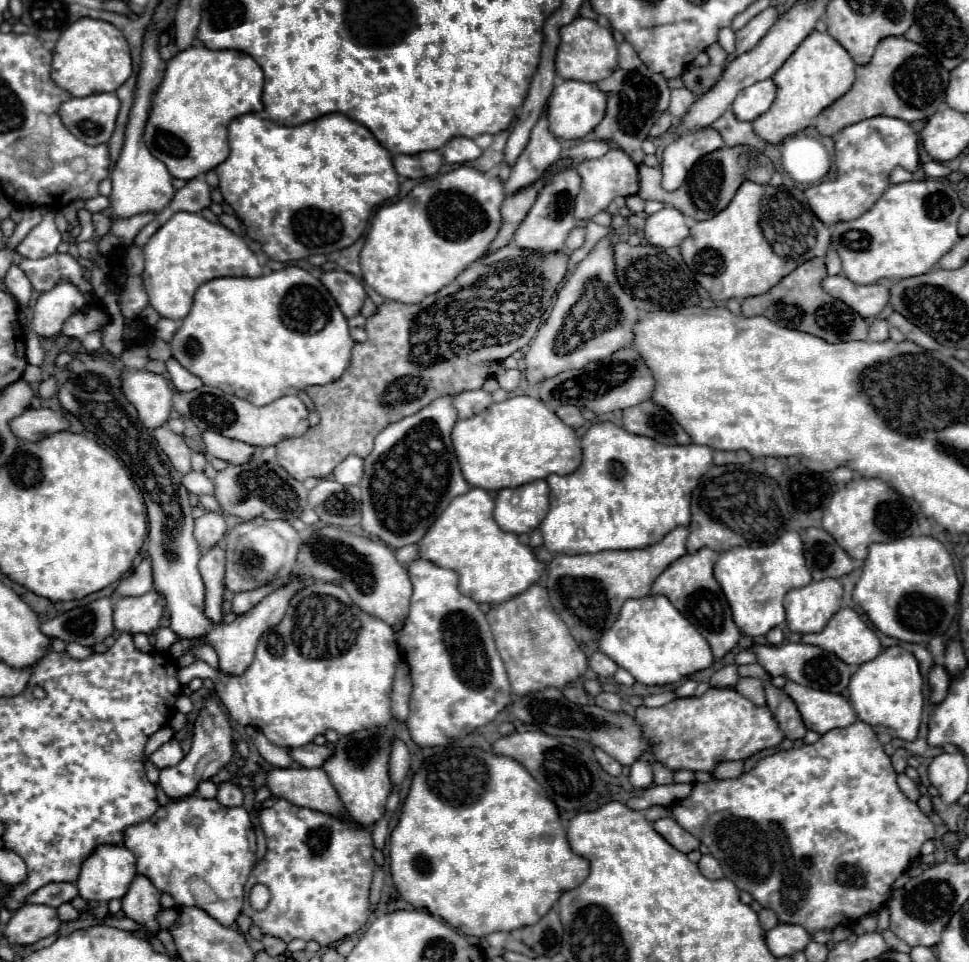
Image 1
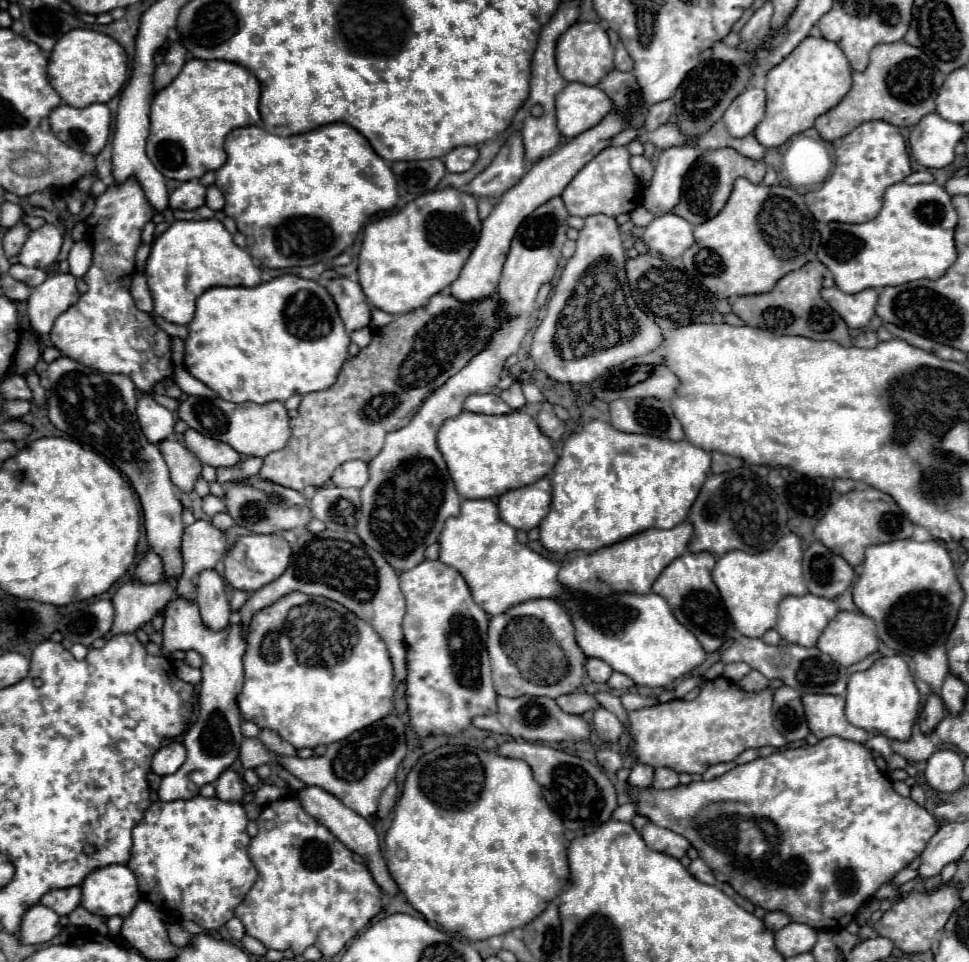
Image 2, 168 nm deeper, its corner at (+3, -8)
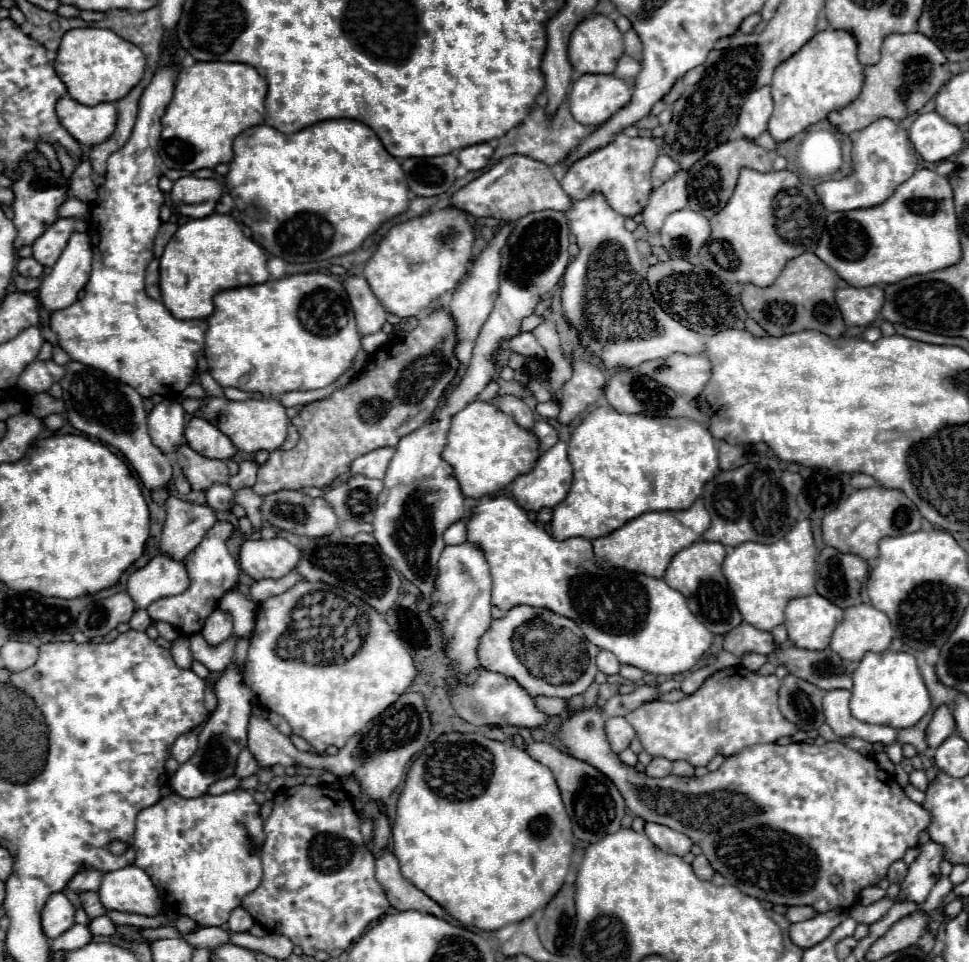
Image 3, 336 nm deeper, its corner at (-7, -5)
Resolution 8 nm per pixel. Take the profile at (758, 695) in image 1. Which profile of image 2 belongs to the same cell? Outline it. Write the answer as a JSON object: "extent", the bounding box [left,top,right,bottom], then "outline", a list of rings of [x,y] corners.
{"extent":[738,670,770,692],"outline":[[[752,670],[752,672],[748,672],[748,674],[738,682],[738,686],[740,686],[744,692],[760,692],[760,690],[764,690],[764,688],[770,686],[770,680],[768,680],[766,676],[762,676],[760,672]]]}

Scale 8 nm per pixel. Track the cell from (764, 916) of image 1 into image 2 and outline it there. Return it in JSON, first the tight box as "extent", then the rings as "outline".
{"extent":[762,912,790,932],"outline":[[[768,912],[762,922],[764,922],[764,926],[766,926],[770,932],[776,932],[776,930],[784,928],[786,924],[790,924],[790,918],[788,918],[786,914],[782,914],[782,912]]]}

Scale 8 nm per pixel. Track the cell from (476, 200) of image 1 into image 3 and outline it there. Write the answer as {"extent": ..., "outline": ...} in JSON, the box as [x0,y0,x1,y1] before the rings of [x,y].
{"extent":[364,207,474,317],"outline":[[[454,207],[428,211],[388,231],[376,253],[364,265],[364,279],[382,307],[396,317],[420,315],[434,299],[442,297],[464,279],[472,255],[474,229],[470,217]]]}

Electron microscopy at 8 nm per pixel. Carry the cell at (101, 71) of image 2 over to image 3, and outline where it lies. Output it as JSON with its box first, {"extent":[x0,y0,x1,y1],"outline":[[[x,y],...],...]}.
{"extent":[54,27,146,105],"outline":[[[86,27],[72,29],[62,37],[54,67],[72,99],[84,105],[96,105],[118,101],[128,95],[128,91],[132,91],[132,87],[136,87],[144,77],[146,57],[134,43],[124,41],[114,31]]]}

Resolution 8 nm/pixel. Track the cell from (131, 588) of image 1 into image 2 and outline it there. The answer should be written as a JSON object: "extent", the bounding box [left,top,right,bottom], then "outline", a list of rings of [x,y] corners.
{"extent":[134,552,162,584],"outline":[[[148,552],[136,566],[134,580],[140,584],[156,584],[162,580],[162,562],[158,554]]]}

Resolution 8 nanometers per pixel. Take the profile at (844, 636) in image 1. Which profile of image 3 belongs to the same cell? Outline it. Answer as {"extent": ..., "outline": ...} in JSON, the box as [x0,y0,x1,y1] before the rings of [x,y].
{"extent":[830,603,894,661],"outline":[[[860,603],[844,609],[844,621],[836,627],[830,649],[842,659],[860,661],[868,651],[886,651],[894,637],[888,615]]]}

